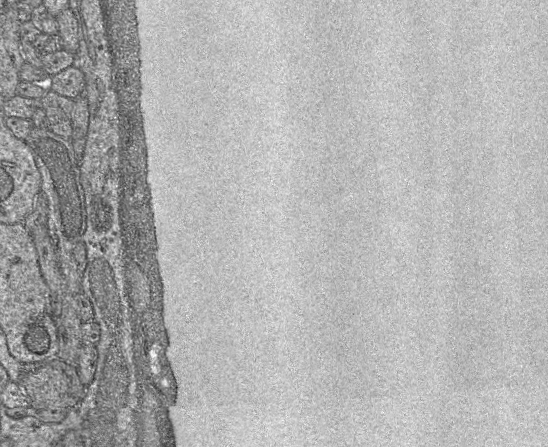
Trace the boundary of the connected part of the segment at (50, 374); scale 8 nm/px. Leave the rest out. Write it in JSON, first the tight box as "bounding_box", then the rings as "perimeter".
{"bounding_box":[18,358,85,411],"perimeter":[[[59,358],[41,363],[35,370],[22,373],[18,380],[31,411],[76,406],[85,393],[76,365],[69,365]]]}

